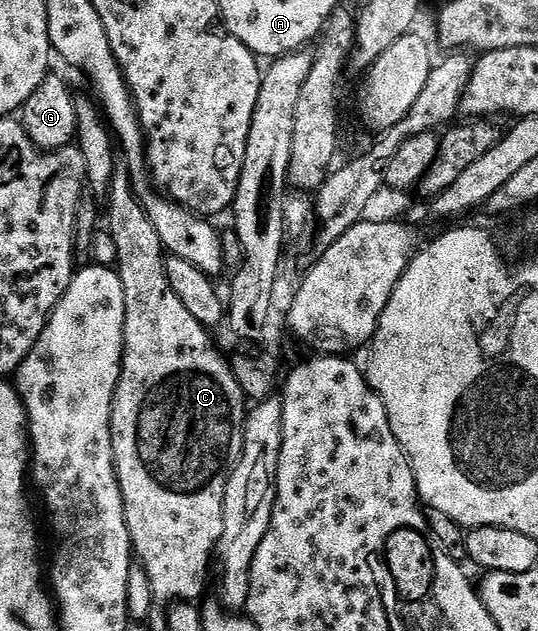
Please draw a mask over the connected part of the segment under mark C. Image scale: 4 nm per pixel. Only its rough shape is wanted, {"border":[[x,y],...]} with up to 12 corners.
{"border":[[128,171],[113,465],[158,605],[197,602],[247,397]]}

